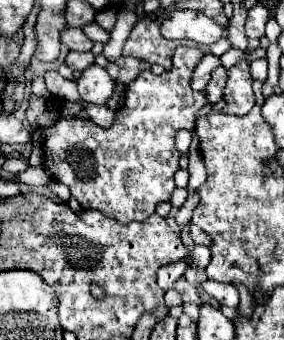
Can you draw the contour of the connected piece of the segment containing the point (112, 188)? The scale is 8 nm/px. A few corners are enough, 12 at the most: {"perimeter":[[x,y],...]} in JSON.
{"perimeter":[[180,45],[110,129],[58,115],[44,169],[120,225],[170,201],[206,91]]}

